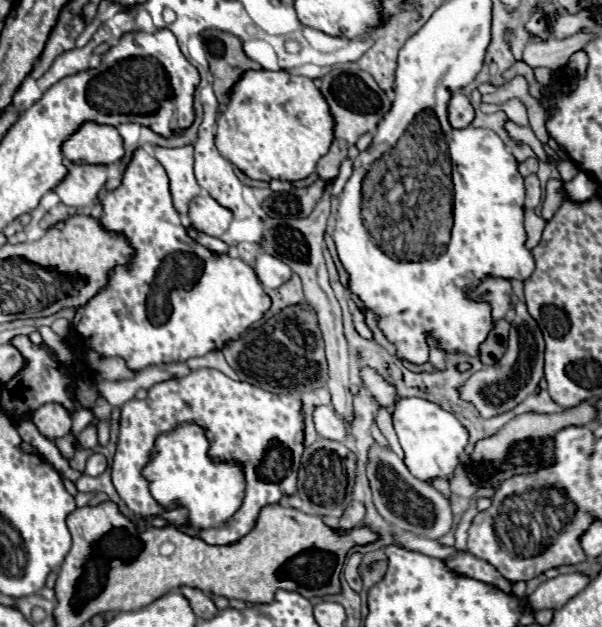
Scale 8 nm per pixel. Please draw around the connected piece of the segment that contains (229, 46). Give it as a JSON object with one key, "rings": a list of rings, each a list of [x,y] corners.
{"rings":[[[208,29],[202,33],[210,73],[214,77],[214,93],[220,105],[228,103],[228,93],[240,75],[248,69],[260,69],[260,65],[246,57],[242,43],[232,33],[220,29]]]}

